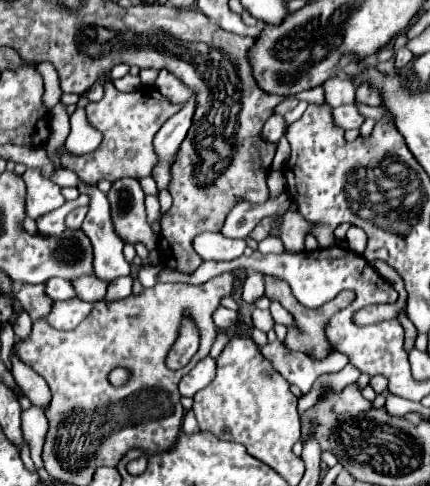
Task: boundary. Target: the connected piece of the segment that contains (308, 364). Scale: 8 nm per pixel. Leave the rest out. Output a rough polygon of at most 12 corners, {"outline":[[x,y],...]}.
{"outline":[[275,332],[261,354],[289,382],[307,394],[327,372],[339,372],[349,358],[331,352],[325,360],[289,352]]}

